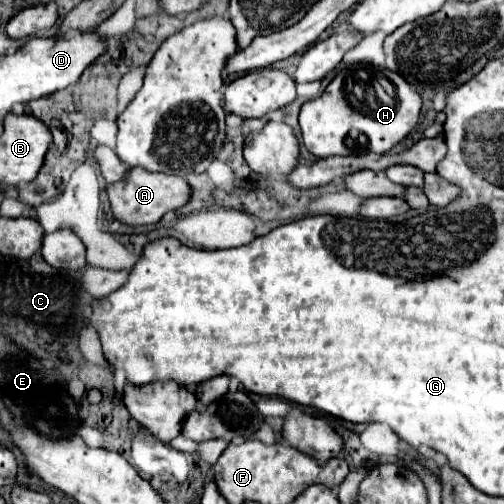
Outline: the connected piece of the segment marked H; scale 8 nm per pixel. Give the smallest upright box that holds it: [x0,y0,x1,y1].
[299,63,421,159]

